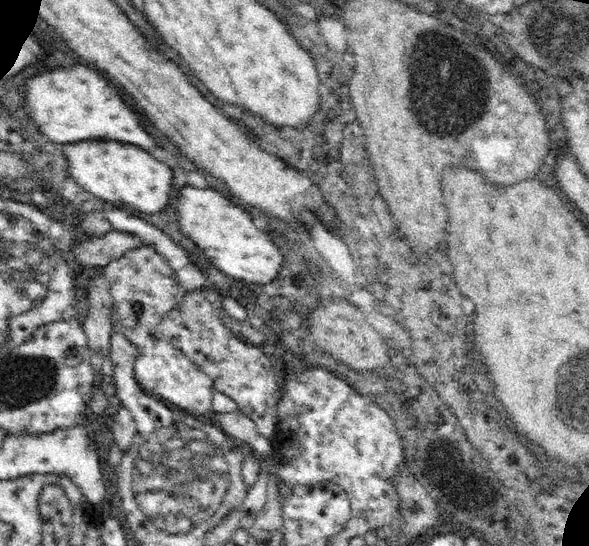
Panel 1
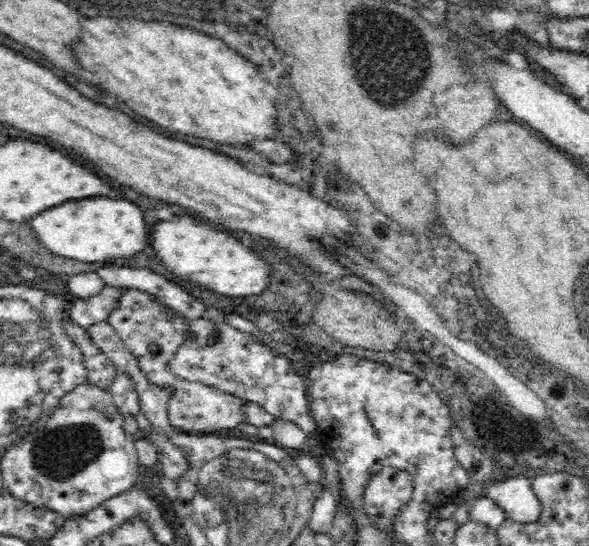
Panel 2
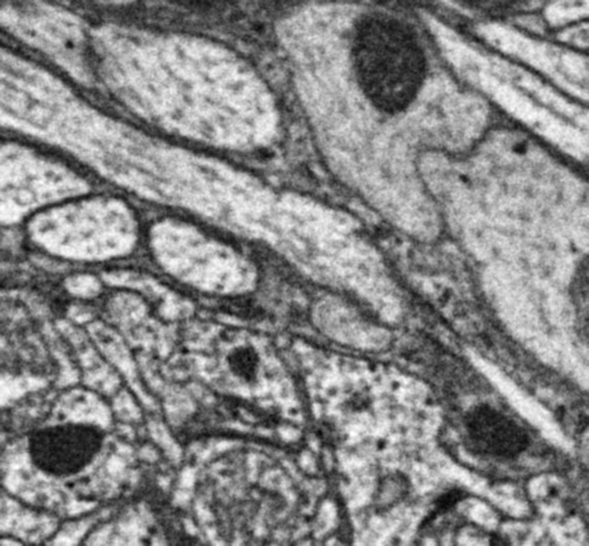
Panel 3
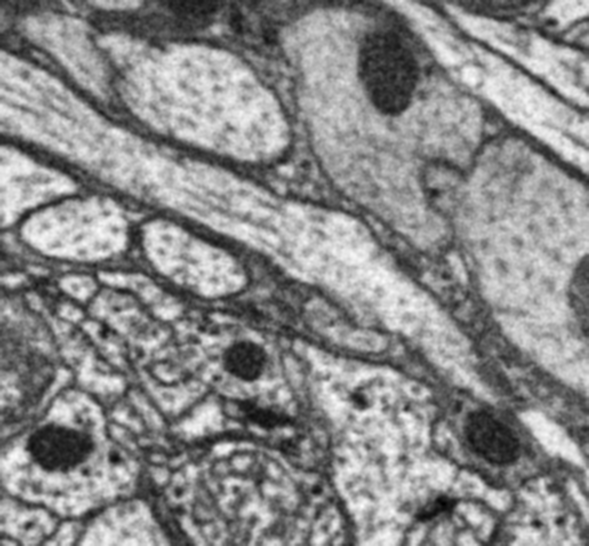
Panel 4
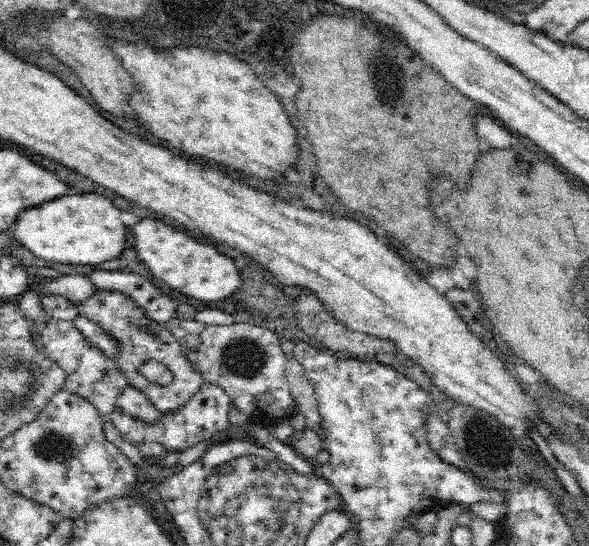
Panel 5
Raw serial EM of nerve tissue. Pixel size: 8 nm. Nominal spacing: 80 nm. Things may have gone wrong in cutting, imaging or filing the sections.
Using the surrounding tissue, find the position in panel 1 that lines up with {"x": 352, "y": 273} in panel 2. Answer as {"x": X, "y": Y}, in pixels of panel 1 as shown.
{"x": 350, "y": 290}

